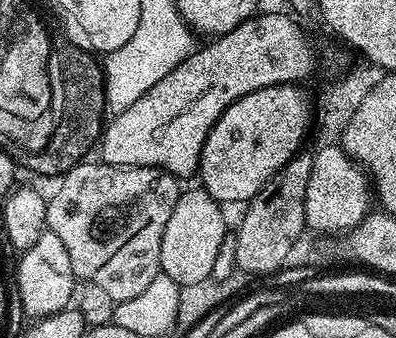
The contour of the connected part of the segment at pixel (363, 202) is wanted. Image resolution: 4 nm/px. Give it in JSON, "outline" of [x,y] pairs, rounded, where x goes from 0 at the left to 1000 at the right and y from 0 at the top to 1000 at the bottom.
{"outline":[[[818,435],[790,456],[783,547],[773,547],[768,586],[768,654],[785,680],[790,672],[818,695],[851,698],[889,683],[929,639],[942,601],[944,553],[929,509],[896,482],[866,435]]]}

